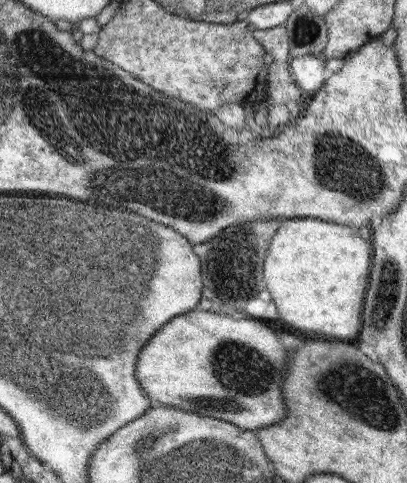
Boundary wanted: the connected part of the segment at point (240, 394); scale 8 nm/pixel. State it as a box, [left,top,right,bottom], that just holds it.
[135,309,288,430]

